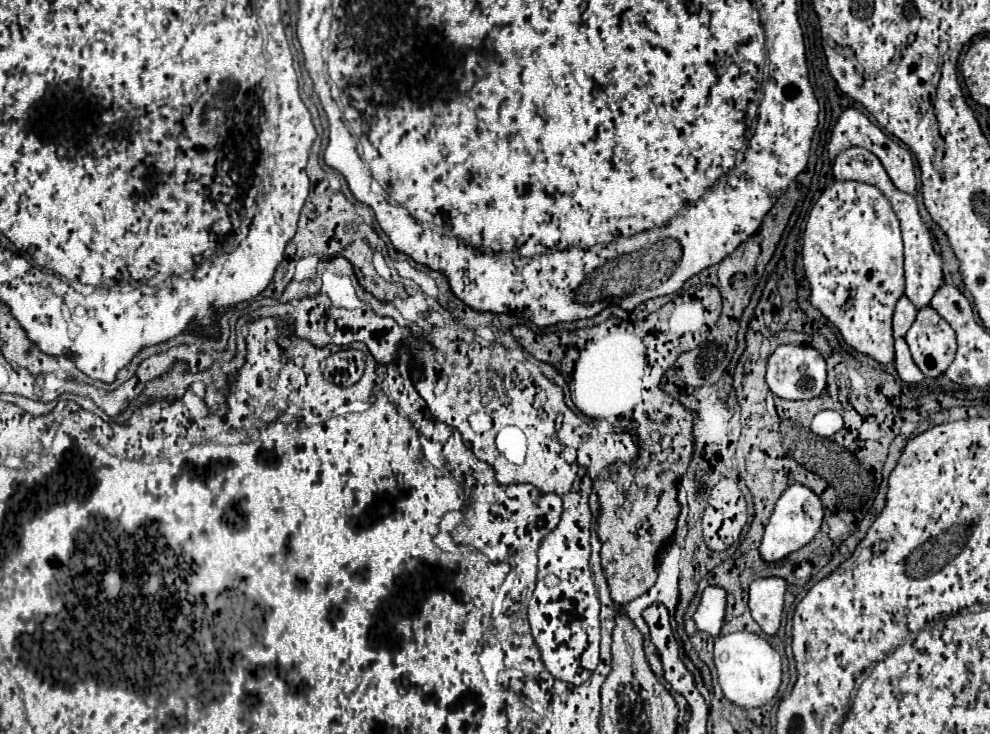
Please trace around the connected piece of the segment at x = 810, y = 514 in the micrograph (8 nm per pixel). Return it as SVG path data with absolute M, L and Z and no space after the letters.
M790 484L782 496L776 502L776 508L770 516L770 522L766 526L762 544L760 544L760 554L766 562L778 562L782 558L786 558L788 554L796 552L798 548L802 548L804 544L808 544L816 532L820 530L824 518L824 510L822 510L822 502L818 498L818 494L814 494L812 488L804 486L804 484Z

